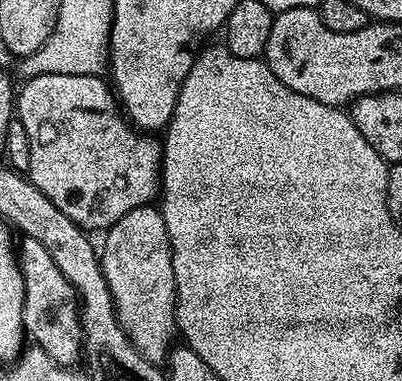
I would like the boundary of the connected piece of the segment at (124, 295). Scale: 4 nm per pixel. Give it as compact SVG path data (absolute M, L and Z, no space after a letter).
M156 205L130 209L126 217L107 228L104 237L104 248L98 251L100 268L114 301L118 325L146 361L163 364L173 346L172 338L178 335L174 261L164 216Z

